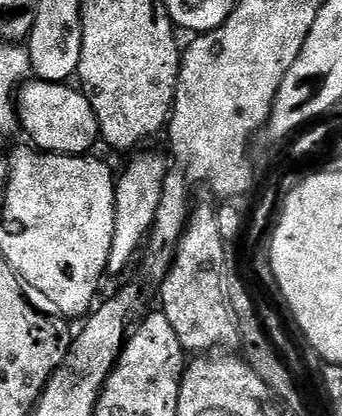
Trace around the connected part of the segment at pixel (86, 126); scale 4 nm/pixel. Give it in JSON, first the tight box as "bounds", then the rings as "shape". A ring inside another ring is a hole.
{"bounds":[16,80,101,156],"shape":[[[32,80],[25,83],[17,93],[16,107],[19,125],[39,151],[52,152],[62,156],[87,155],[93,151],[101,132],[96,122],[95,111],[84,92],[72,89],[68,84],[44,83]]]}

